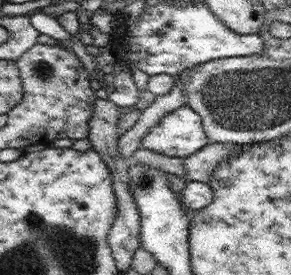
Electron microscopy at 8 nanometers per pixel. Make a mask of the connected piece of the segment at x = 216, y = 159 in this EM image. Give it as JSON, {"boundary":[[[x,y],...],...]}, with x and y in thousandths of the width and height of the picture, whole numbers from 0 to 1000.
{"boundary":[[[718,516],[684,553],[629,575],[636,647],[656,662],[698,662],[711,669],[732,647],[732,625],[773,589],[780,575],[808,567],[821,553],[821,524],[759,524],[759,516]]]}

